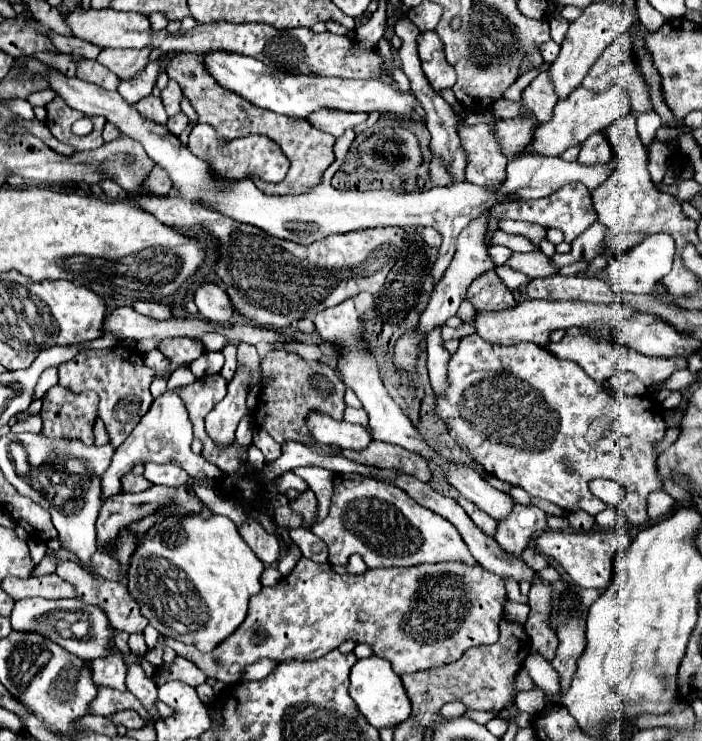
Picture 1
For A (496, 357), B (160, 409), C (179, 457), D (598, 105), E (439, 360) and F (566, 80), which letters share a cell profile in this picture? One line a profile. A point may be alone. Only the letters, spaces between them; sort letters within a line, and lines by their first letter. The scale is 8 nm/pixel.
A
B C
D
E
F

